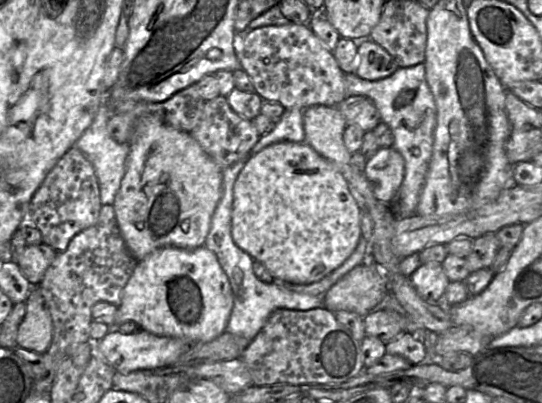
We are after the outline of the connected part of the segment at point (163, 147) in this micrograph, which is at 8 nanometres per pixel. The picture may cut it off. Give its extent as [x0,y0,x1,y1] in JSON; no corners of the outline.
[113,114,222,261]

